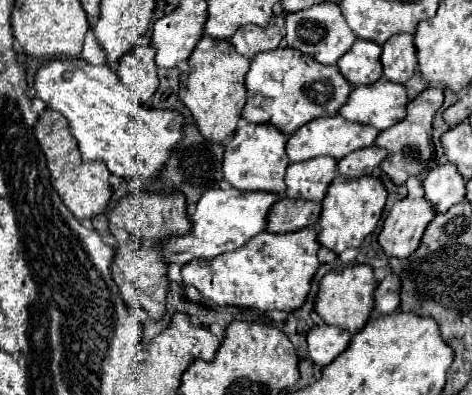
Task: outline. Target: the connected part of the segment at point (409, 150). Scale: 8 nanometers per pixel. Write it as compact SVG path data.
M426 87L414 101L408 103L406 119L400 121L398 125L394 125L392 129L386 129L378 135L376 145L384 147L388 151L388 157L380 163L380 169L394 181L394 185L402 185L402 183L406 183L408 177L420 175L426 169L426 165L430 163L430 159L434 155L434 147L430 141L432 119L434 119L434 113L442 107L442 101L444 101L442 89Z

